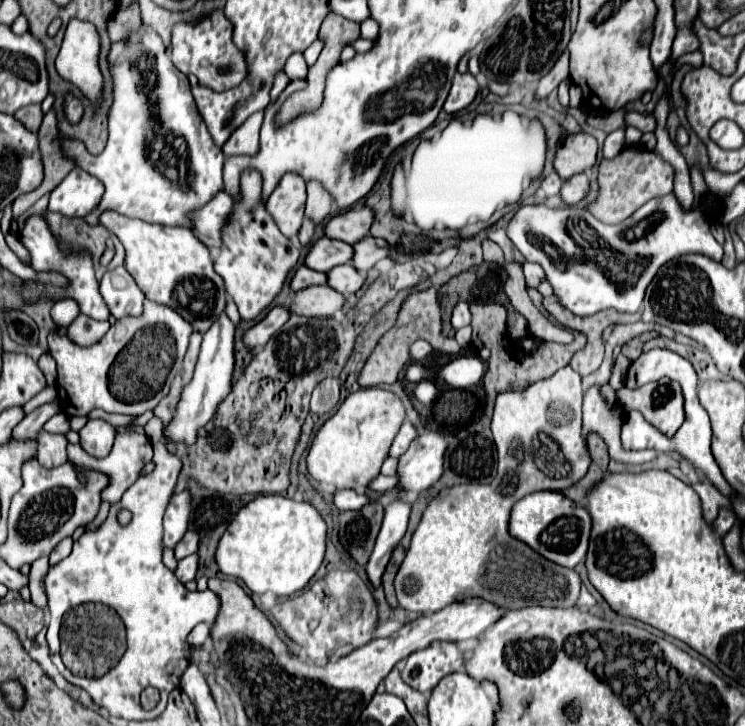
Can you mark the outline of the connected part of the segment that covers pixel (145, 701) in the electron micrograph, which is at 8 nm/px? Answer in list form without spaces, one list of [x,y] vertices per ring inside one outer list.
[[[146,688],[144,692],[142,692],[142,708],[154,708],[156,704],[158,704],[158,700],[160,700],[160,694],[158,694],[158,690],[154,690],[154,688]]]

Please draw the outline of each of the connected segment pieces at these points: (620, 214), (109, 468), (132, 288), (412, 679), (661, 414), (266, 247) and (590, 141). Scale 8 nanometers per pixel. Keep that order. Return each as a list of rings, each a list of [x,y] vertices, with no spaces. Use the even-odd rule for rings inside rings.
[[[626,148],[624,152],[620,152],[620,156],[612,160],[604,158],[600,162],[600,174],[598,174],[600,196],[596,198],[596,202],[590,204],[590,212],[604,224],[618,224],[628,216],[632,216],[648,200],[670,194],[672,178],[674,178],[672,166],[662,162],[660,156],[640,148]]]
[[[118,434],[112,452],[104,458],[82,456],[80,464],[110,476],[110,486],[102,492],[102,500],[118,502],[130,484],[136,482],[142,466],[152,460],[152,444],[144,434]]]
[[[124,266],[106,272],[100,282],[100,294],[114,318],[138,316],[142,312],[142,290]]]
[[[432,642],[424,650],[416,650],[406,658],[402,680],[428,694],[448,674],[464,668],[464,656],[456,642]]]
[[[660,378],[658,382],[636,390],[622,388],[616,392],[616,396],[622,406],[640,410],[644,418],[666,436],[672,436],[684,422],[682,388],[670,378]]]
[[[256,170],[242,174],[242,202],[234,204],[234,214],[228,226],[222,230],[224,246],[214,260],[214,270],[224,278],[230,298],[236,302],[242,320],[256,320],[272,300],[282,292],[288,272],[300,258],[300,248],[292,244],[274,224],[272,216],[260,204],[262,178]]]
[[[570,134],[562,148],[556,152],[554,168],[562,180],[570,178],[572,174],[582,174],[596,166],[598,156],[598,142],[590,134]]]

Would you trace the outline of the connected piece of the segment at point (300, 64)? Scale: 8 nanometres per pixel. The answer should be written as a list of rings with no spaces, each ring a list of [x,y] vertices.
[[[296,52],[296,54],[294,54],[294,58],[288,58],[284,72],[288,74],[288,78],[290,78],[290,80],[306,78],[306,74],[308,74],[308,66],[306,66],[306,62],[304,62],[304,56],[302,56],[300,52]]]

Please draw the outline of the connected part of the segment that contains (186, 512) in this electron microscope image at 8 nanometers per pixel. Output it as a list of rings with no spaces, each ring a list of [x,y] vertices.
[[[180,490],[172,496],[164,516],[164,546],[174,546],[184,538],[190,522],[190,490]]]

